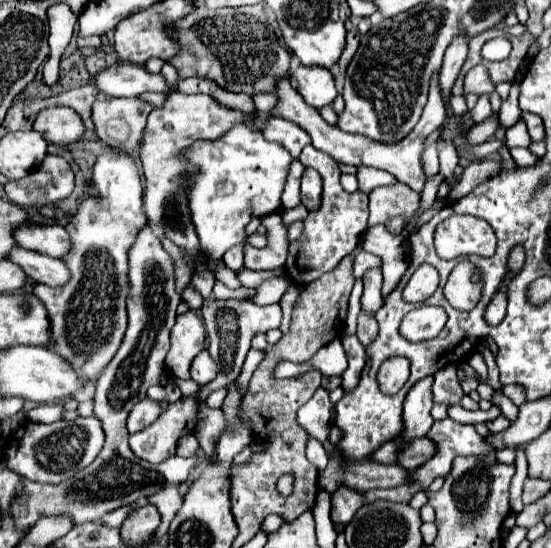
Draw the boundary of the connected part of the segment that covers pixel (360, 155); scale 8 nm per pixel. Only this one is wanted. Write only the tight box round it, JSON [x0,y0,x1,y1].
[277,71,445,193]

